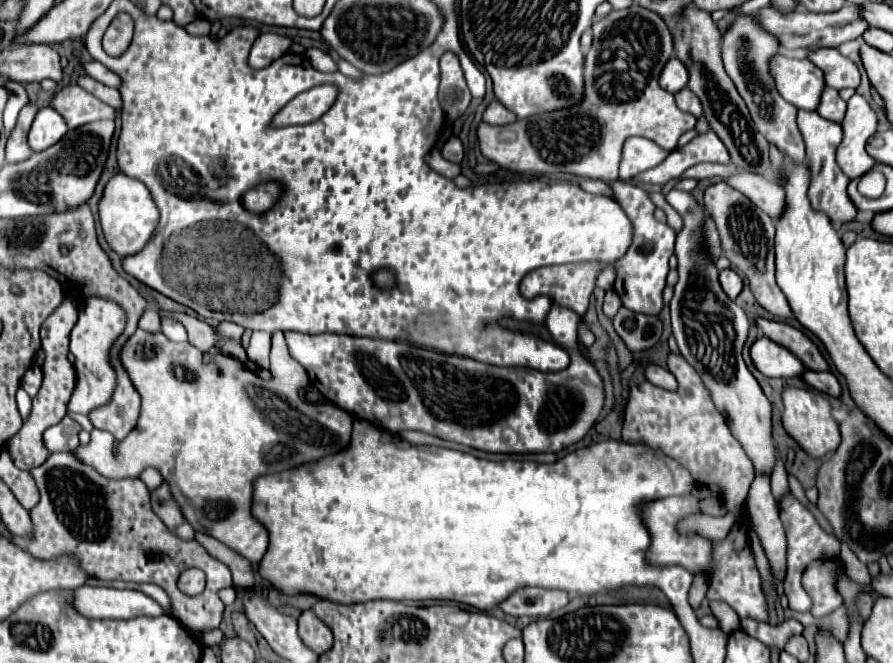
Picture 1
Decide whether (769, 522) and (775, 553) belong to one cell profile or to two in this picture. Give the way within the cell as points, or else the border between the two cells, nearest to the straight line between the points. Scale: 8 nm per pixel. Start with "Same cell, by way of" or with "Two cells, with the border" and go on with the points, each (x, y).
Same cell, by way of (769, 538)

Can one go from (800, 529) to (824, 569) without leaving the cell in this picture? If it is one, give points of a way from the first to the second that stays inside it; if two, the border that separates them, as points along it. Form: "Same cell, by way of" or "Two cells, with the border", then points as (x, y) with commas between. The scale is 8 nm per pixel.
Two cells, with the border (810, 611), (811, 598), (802, 586), (802, 574), (816, 560), (835, 560)

